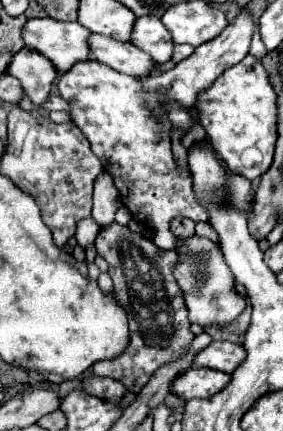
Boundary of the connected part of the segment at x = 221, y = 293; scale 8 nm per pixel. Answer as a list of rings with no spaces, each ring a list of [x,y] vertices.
[[[188,236],[188,238],[178,238],[176,242],[176,252],[180,254],[180,262],[176,264],[176,282],[184,294],[184,304],[188,308],[188,320],[200,326],[206,324],[228,324],[234,318],[238,318],[244,308],[246,300],[236,292],[236,280],[232,278],[232,272],[228,270],[224,262],[224,254],[218,244],[210,242],[208,238],[202,236]]]

